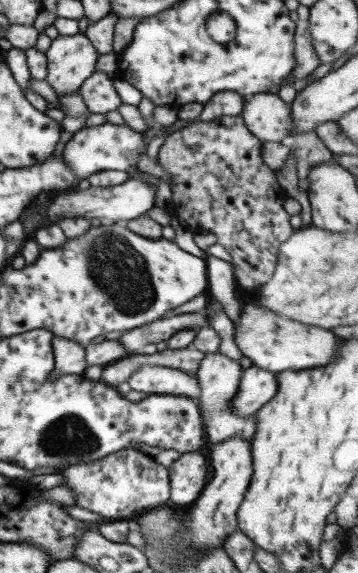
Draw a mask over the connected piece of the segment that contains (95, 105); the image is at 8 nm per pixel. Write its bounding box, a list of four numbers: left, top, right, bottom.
[79,71,122,114]

